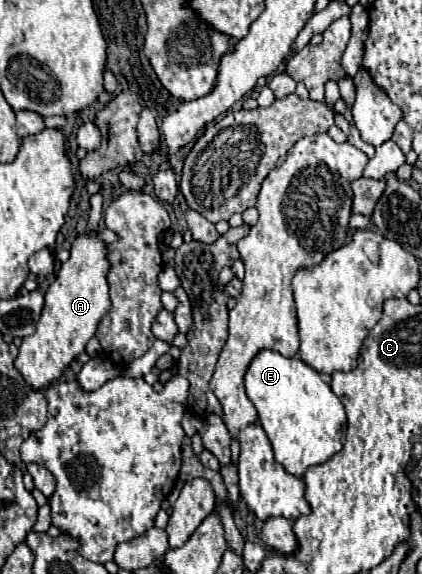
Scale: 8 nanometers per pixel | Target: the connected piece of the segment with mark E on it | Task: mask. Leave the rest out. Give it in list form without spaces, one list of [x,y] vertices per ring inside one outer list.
[[[260,351],[246,371],[244,385],[246,385],[248,399],[252,401],[252,405],[258,411],[258,423],[262,425],[264,433],[268,435],[268,439],[274,447],[276,461],[290,475],[302,477],[308,467],[328,461],[334,453],[338,453],[342,449],[342,439],[344,439],[342,435],[346,431],[344,407],[342,407],[340,399],[332,393],[330,385],[322,381],[320,373],[314,371],[312,367],[308,367],[302,359],[298,359],[298,357],[286,359],[276,351]]]

